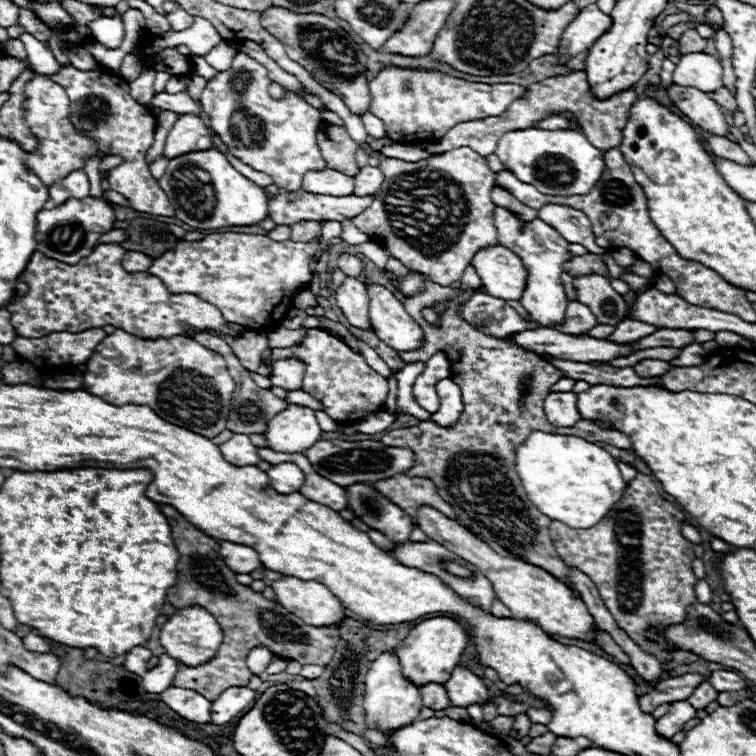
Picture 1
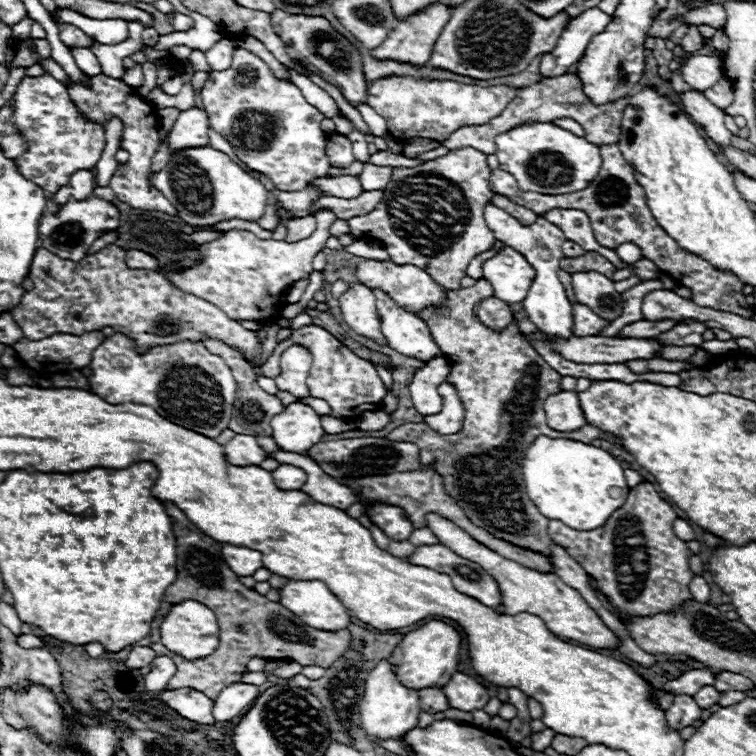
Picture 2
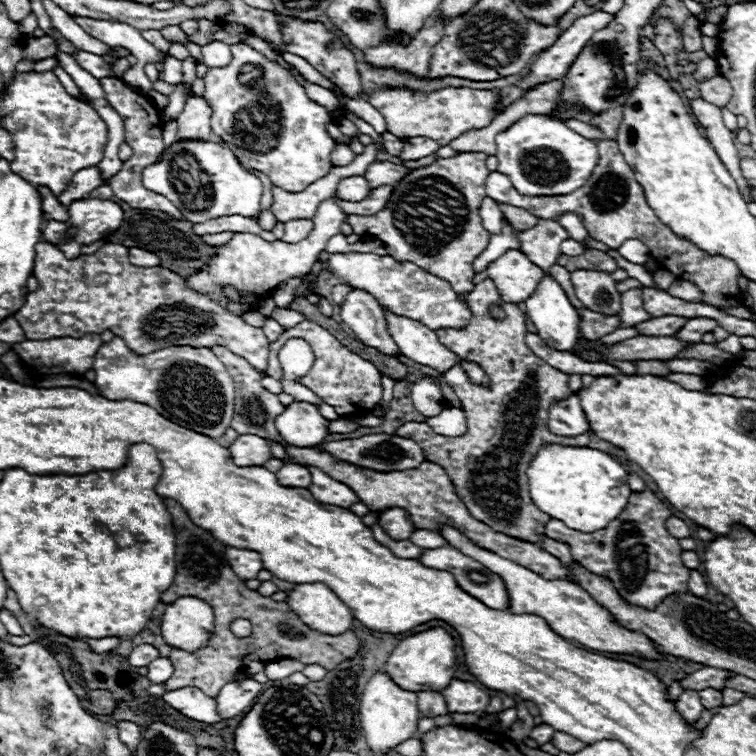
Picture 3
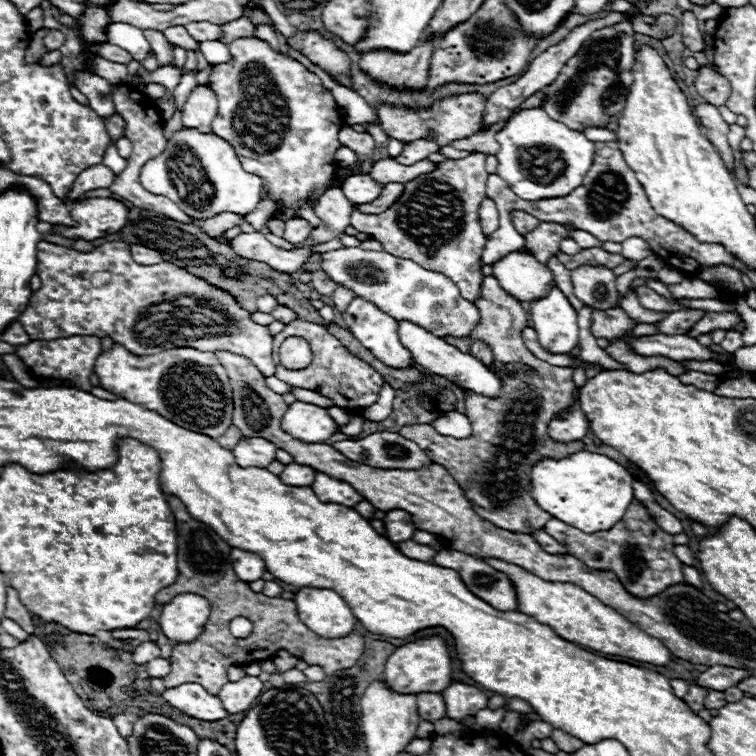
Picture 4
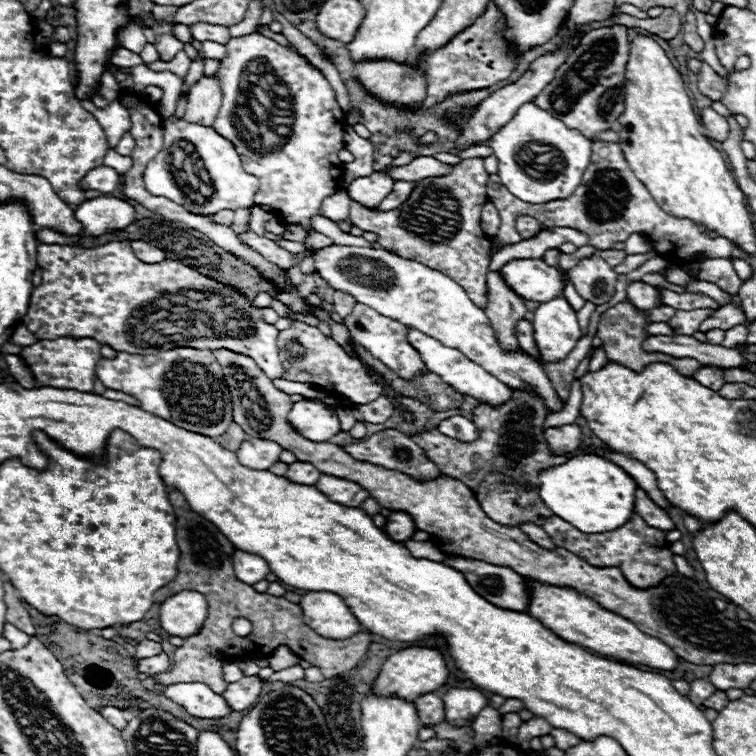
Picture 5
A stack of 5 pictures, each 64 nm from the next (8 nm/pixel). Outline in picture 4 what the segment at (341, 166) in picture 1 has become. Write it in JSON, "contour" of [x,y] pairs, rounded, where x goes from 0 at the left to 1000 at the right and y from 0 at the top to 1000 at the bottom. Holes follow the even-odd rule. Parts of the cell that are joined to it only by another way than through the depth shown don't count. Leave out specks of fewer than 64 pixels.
{"contour":[[[452,193],[452,196],[444,198],[444,214],[447,214],[447,220],[463,220],[463,217],[471,214],[471,201]]]}

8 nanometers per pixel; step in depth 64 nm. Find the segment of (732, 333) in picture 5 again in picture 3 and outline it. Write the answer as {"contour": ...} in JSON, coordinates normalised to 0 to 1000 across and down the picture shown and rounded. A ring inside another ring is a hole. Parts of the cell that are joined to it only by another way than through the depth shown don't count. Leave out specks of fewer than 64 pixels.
{"contour":[[[963,444],[960,450],[955,450],[955,452],[942,452],[942,455],[947,455],[947,460],[952,460],[952,463],[958,463],[958,466],[963,466],[963,468],[976,468],[979,463],[981,463],[981,458],[979,458],[979,447],[976,444]]]}

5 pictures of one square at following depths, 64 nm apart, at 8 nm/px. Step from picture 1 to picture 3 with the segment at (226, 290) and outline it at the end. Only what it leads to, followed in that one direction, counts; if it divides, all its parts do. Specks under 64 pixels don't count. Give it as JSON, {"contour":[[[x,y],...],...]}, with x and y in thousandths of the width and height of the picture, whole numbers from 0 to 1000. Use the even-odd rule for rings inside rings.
{"contour":[[[444,259],[423,267],[423,272],[415,283],[415,288],[418,288],[415,304],[410,307],[410,312],[405,317],[399,317],[394,323],[378,323],[373,317],[352,320],[339,310],[312,307],[304,320],[286,325],[286,344],[280,344],[280,349],[275,349],[275,354],[265,354],[265,360],[243,368],[249,381],[259,381],[259,386],[270,386],[272,392],[280,392],[280,397],[291,397],[291,402],[296,402],[296,407],[302,407],[302,413],[312,413],[315,418],[323,418],[325,413],[333,410],[331,402],[304,397],[296,389],[296,378],[310,378],[323,392],[339,389],[341,394],[352,394],[381,368],[399,368],[399,365],[410,362],[415,344],[429,331],[431,320],[442,310],[450,307],[450,296],[458,291],[458,283],[442,270],[442,262]]]}

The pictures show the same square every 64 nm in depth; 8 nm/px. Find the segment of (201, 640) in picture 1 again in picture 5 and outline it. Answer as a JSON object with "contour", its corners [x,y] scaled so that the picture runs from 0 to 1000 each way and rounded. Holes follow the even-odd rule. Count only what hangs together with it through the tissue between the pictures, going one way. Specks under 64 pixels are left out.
{"contour":[[[241,780],[212,799],[212,828],[222,841],[249,844],[265,836],[272,815],[275,796],[257,780]]]}

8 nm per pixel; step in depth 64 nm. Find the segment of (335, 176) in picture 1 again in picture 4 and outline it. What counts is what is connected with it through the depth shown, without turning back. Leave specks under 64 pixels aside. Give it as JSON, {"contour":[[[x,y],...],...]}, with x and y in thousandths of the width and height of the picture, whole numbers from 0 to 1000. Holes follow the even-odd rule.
{"contour":[[[471,230],[471,233],[460,233],[452,243],[450,251],[455,254],[455,259],[460,259],[460,265],[466,265],[468,270],[484,270],[492,267],[495,262],[500,262],[503,251],[508,246],[497,243],[489,233],[484,230]]]}

